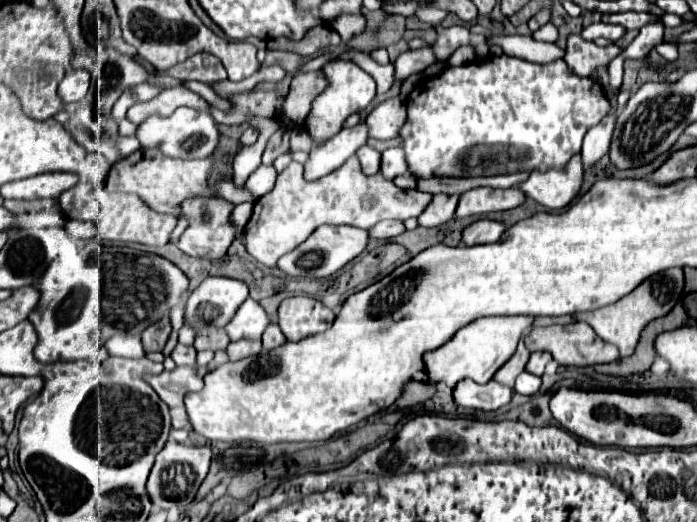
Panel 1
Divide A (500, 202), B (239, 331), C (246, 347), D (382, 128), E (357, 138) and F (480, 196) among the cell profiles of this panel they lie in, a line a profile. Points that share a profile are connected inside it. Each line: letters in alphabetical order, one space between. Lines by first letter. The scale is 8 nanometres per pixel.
A F
B
C
D
E

